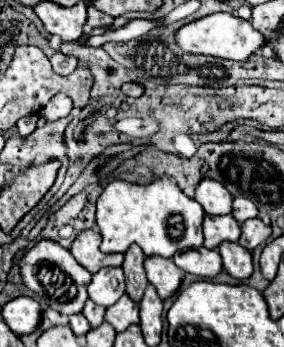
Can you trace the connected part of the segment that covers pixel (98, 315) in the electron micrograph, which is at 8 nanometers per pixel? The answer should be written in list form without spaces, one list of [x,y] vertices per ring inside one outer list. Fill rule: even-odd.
[[[88,300],[84,310],[82,310],[82,314],[88,318],[92,328],[96,328],[96,326],[100,326],[104,322],[104,312],[106,312],[106,308],[100,308],[98,304],[92,304],[92,300]]]

